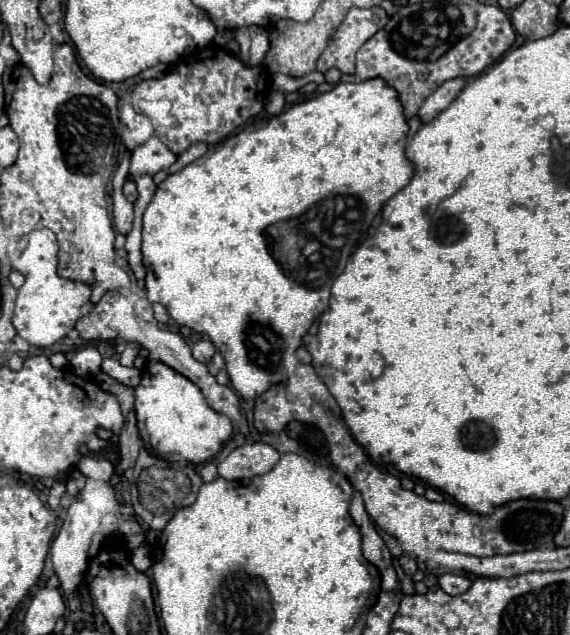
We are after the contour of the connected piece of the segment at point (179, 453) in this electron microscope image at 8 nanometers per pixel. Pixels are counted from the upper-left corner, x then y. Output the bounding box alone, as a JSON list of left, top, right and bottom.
[134,362,232,462]

